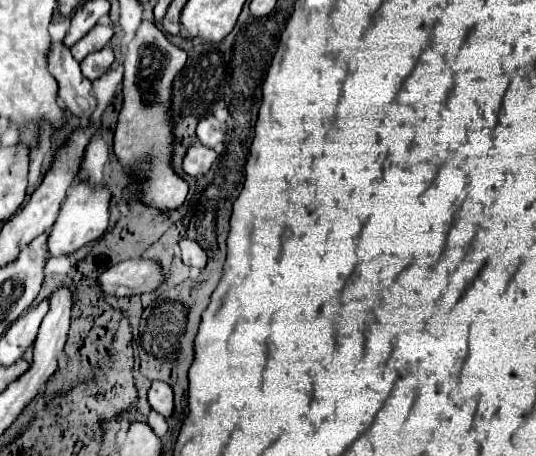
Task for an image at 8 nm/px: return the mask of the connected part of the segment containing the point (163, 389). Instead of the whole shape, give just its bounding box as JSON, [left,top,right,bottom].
[147,381,173,417]

